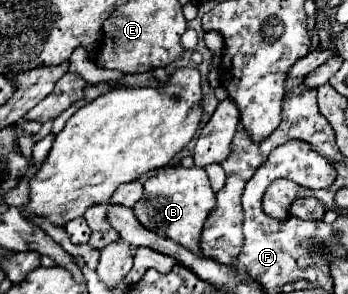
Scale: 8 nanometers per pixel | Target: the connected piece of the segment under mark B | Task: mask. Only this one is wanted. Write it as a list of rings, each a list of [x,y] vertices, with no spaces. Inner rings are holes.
[[[174,166],[174,168],[164,168],[160,170],[156,176],[146,180],[144,186],[144,194],[148,194],[146,198],[142,198],[136,206],[134,206],[134,214],[136,218],[152,232],[158,232],[160,236],[172,238],[178,244],[182,244],[184,248],[192,250],[194,254],[198,254],[198,234],[202,234],[202,226],[206,222],[206,218],[210,216],[210,212],[216,206],[216,194],[210,188],[210,180],[204,168],[182,168],[182,166]]]

